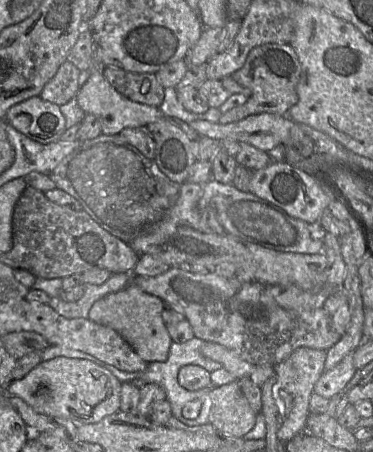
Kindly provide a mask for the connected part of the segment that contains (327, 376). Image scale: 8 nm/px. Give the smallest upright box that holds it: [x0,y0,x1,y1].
[314,352,356,399]

